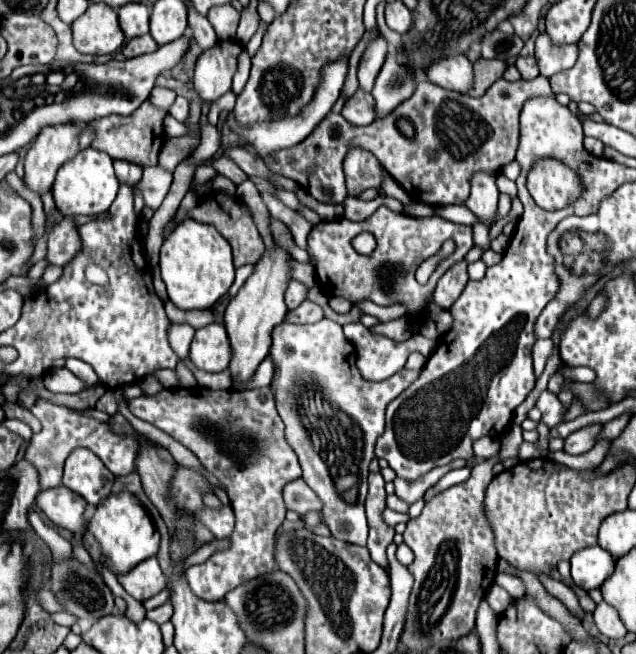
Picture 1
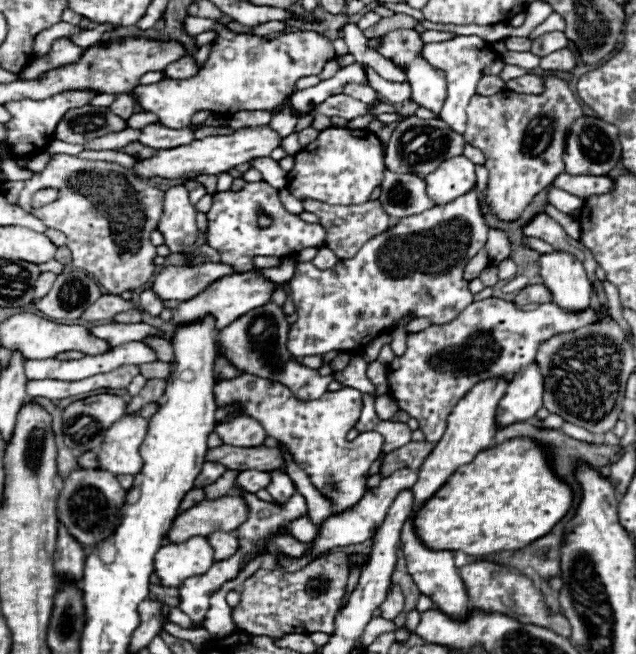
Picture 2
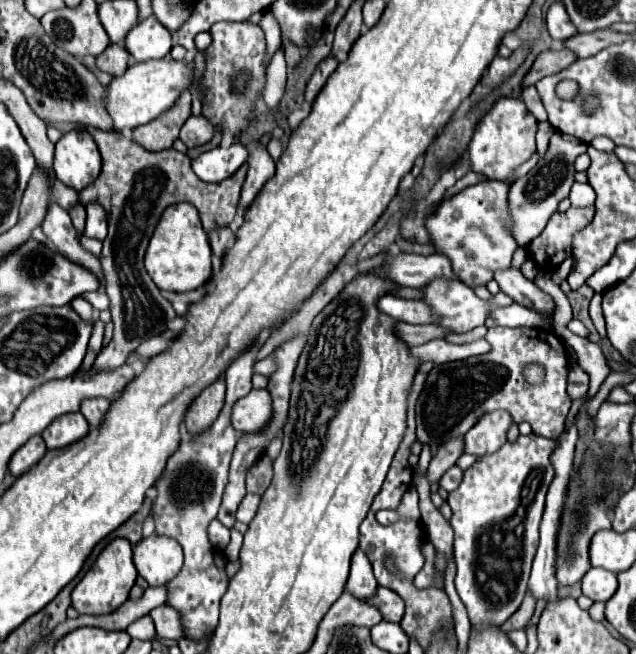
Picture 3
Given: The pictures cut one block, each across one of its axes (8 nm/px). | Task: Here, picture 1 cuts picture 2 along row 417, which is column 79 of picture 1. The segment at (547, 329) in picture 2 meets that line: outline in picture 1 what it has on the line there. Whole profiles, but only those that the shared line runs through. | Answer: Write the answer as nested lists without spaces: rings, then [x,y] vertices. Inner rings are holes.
[[[38,398],[34,402],[34,406],[30,408],[30,412],[40,420],[42,430],[30,438],[24,460],[30,462],[38,470],[42,490],[56,488],[62,484],[64,462],[70,456],[70,452],[76,448],[92,450],[114,476],[126,476],[136,470],[136,458],[138,458],[138,450],[140,450],[136,438],[120,436],[106,422],[100,422],[92,416],[86,416],[86,414],[66,408],[66,406],[58,406],[44,398]]]

